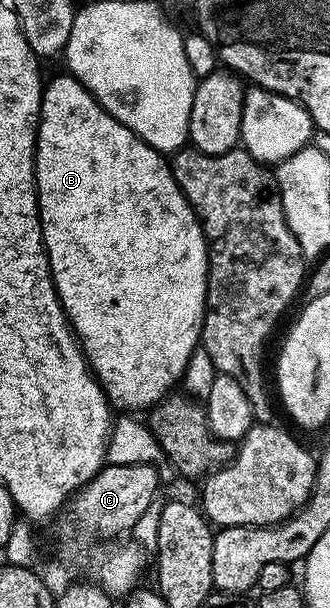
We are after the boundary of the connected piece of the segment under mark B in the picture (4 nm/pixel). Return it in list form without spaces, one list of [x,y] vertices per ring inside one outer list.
[[[61,72],[49,82],[47,79],[40,96],[40,123],[36,129],[36,203],[40,206],[40,231],[44,237],[44,250],[48,254],[48,266],[52,269],[52,283],[92,373],[117,411],[147,411],[177,389],[184,377],[186,364],[200,346],[200,329],[204,323],[208,295],[208,241],[204,239],[194,208],[186,200],[182,188],[178,188],[165,155],[130,132],[126,124],[114,120],[114,116],[100,107],[96,97],[67,72]]]

